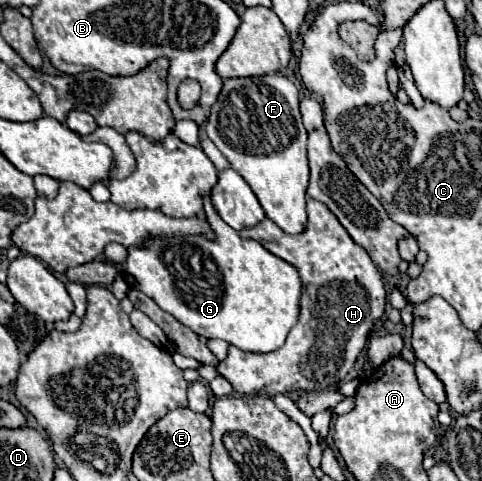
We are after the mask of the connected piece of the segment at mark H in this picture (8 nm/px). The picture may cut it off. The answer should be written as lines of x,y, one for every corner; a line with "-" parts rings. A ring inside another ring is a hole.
308,199
308,223
300,235
286,235
274,221
264,219
250,229
242,229
240,237
258,241
270,253
298,269
304,291
310,297
310,319
308,327
302,329
304,335
288,335
286,343
270,353
250,353
230,345
228,357
218,365
220,375
232,383
234,391
244,395
336,387
354,369
370,331
384,315
386,289
376,265
348,237
334,213
314,199

